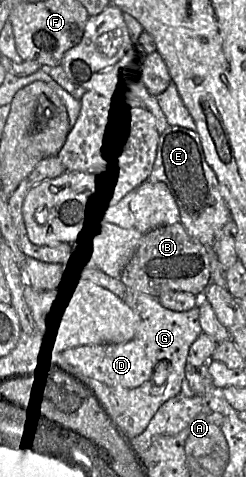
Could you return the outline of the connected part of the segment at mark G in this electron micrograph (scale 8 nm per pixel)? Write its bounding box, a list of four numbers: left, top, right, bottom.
[83,287,205,440]

